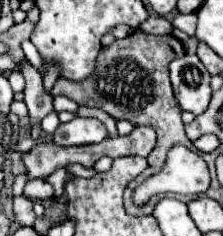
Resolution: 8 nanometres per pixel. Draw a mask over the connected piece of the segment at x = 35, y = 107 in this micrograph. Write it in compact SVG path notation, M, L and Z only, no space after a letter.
M21 59L17 63L17 67L25 77L25 91L23 93L25 93L25 103L29 107L31 125L33 125L53 111L53 97L49 93L45 93L43 85L41 85L41 75L29 63L29 59Z

